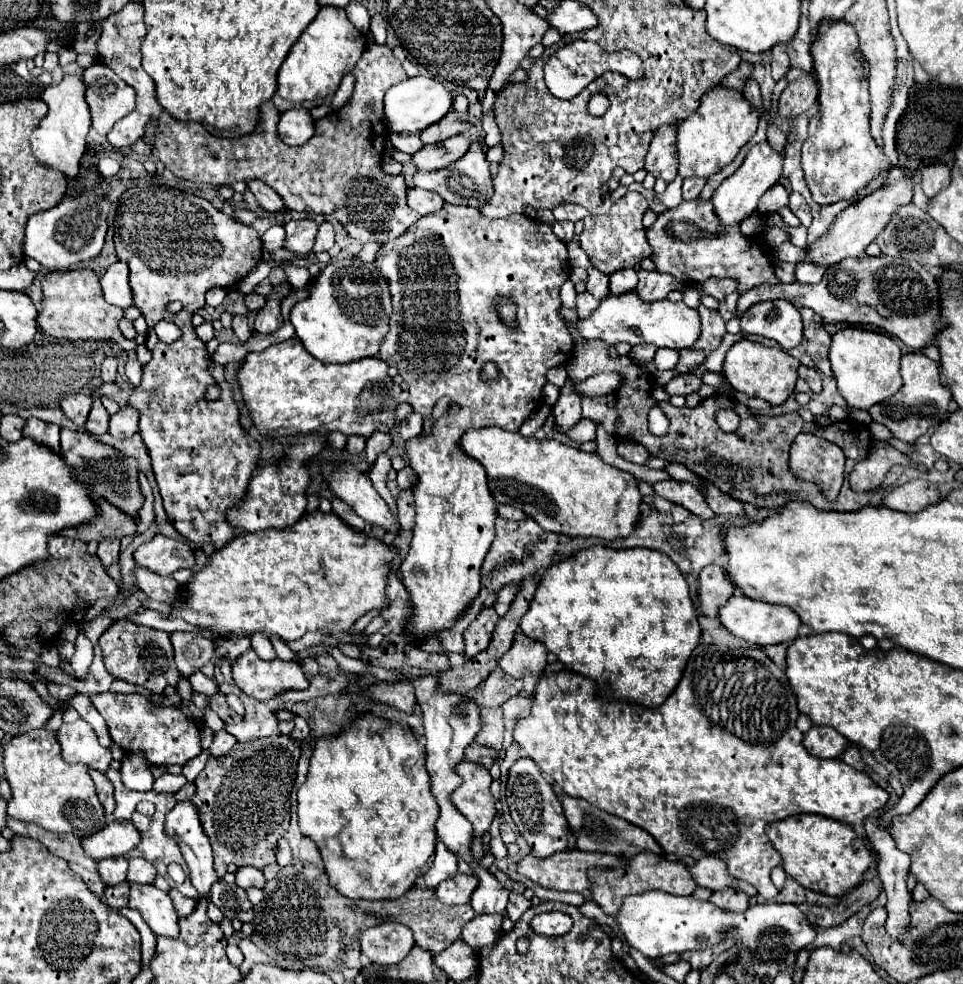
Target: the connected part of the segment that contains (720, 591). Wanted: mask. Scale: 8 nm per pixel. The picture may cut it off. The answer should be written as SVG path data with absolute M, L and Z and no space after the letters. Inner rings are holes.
M707 565L699 573L699 589L697 589L697 611L709 619L717 617L717 611L725 601L733 595L735 587L725 577L725 571L715 565Z

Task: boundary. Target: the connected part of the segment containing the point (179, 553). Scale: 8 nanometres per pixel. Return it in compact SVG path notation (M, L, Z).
M155 535L151 541L143 543L133 553L133 559L139 567L145 567L155 575L165 575L165 577L171 577L179 569L191 569L195 563L189 545L167 539L163 535Z

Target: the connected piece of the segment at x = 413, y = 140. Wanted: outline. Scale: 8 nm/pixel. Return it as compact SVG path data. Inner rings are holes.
M393 135L393 137L391 137L391 141L393 141L393 145L395 145L399 151L403 151L403 153L409 153L409 155L413 155L415 151L419 151L419 149L423 147L423 143L421 143L419 135L409 135L409 137Z

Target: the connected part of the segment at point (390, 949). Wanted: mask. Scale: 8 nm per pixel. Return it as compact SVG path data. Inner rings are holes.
M381 923L377 927L371 927L367 929L363 935L361 935L361 951L373 961L373 963L379 963L379 965L395 965L399 963L401 959L405 959L409 955L409 951L413 949L415 945L415 939L413 939L413 931L401 923Z

